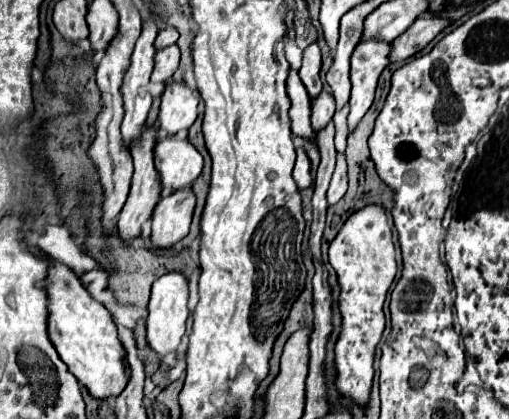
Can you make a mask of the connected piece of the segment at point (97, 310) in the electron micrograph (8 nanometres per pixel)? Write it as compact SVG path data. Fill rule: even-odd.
M53 259L49 269L49 285L49 339L55 345L61 361L77 377L77 381L87 387L91 397L117 397L127 385L129 367L109 311L89 295L69 267Z

